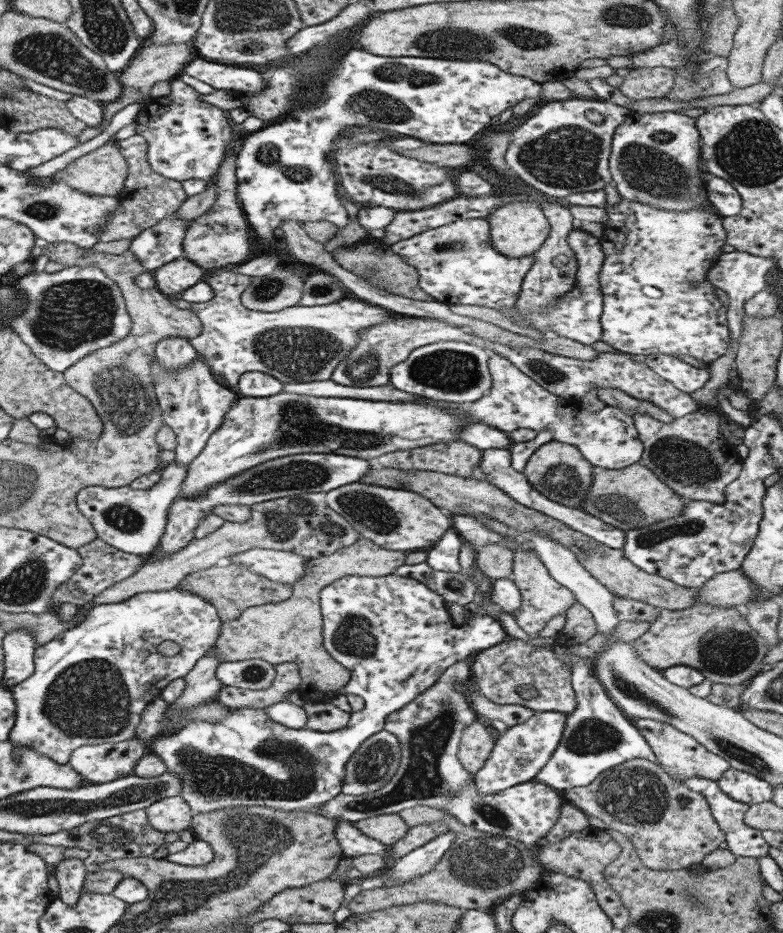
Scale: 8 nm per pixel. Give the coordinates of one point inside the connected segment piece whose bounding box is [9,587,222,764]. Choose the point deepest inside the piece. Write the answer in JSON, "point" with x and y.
{"point":[90,685]}

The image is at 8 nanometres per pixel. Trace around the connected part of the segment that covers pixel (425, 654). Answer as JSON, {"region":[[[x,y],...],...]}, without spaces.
{"region":[[[396,573],[389,574],[388,576],[345,576],[325,586],[320,591],[320,606],[323,616],[323,645],[324,648],[334,657],[336,662],[339,662],[350,671],[350,680],[341,688],[340,694],[355,694],[361,696],[365,700],[365,707],[360,712],[351,712],[348,724],[336,730],[335,732],[316,732],[308,729],[291,729],[285,726],[275,723],[270,720],[266,709],[255,709],[248,707],[240,707],[232,709],[227,712],[227,715],[217,723],[210,723],[208,721],[196,721],[190,724],[184,725],[179,731],[172,733],[168,736],[156,736],[148,742],[148,751],[154,755],[159,756],[164,764],[167,766],[167,772],[173,772],[177,774],[182,781],[182,788],[180,796],[192,810],[192,815],[208,815],[208,813],[214,813],[216,811],[222,811],[222,809],[234,809],[242,807],[265,807],[272,808],[278,811],[308,811],[316,814],[316,810],[320,810],[322,805],[326,802],[334,800],[342,793],[343,782],[345,779],[345,766],[352,758],[352,755],[360,748],[360,745],[376,732],[380,732],[384,729],[385,720],[388,715],[400,710],[406,704],[411,703],[419,694],[428,690],[436,681],[444,674],[450,666],[468,658],[471,655],[475,655],[484,649],[490,648],[504,639],[508,638],[502,623],[498,619],[494,619],[485,613],[478,613],[474,615],[466,624],[457,625],[450,616],[448,609],[446,609],[446,603],[439,594],[436,594],[433,590],[430,590],[428,586],[414,580],[413,578],[398,576]]]}

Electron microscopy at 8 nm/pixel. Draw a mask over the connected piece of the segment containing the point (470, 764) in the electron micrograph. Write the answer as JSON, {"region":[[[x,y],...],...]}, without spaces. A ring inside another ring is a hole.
{"region":[[[481,718],[472,721],[462,731],[457,757],[463,769],[475,775],[488,760],[498,733],[490,733],[488,722]]]}

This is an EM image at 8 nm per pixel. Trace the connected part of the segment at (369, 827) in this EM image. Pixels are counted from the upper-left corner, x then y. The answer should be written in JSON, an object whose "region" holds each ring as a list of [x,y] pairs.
{"region":[[[399,814],[372,816],[364,820],[358,820],[356,826],[360,830],[360,833],[364,833],[366,836],[386,846],[394,845],[409,830],[406,822],[401,820]]]}

